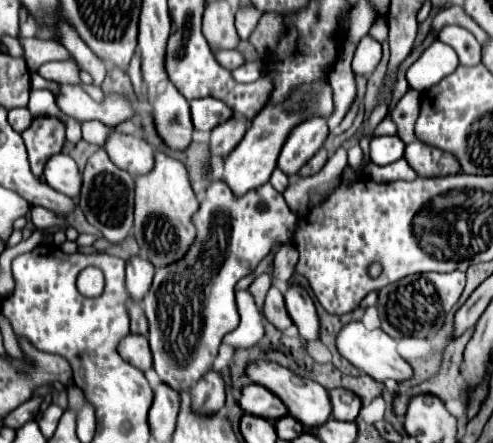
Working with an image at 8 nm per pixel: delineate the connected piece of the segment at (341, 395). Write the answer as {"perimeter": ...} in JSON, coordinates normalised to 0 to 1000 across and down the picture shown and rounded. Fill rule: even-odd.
{"perimeter":[[[680,876],[667,880],[671,894],[671,939],[684,948],[720,948],[728,926],[732,926],[732,903],[700,880],[700,876]]]}

